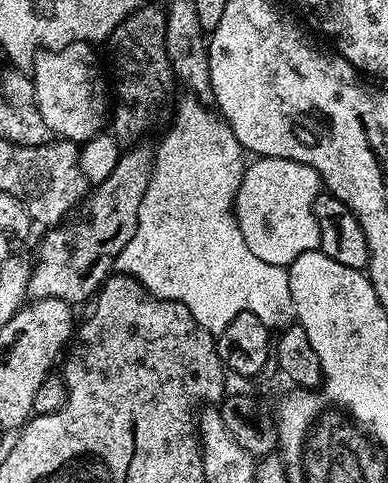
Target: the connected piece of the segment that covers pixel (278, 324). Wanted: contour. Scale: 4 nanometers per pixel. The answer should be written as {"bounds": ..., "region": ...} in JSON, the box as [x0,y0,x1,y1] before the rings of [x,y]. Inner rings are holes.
{"bounds":[115,102,294,337],"region":[[[192,102],[196,103],[177,109],[176,121],[168,136],[155,148],[156,161],[152,165],[150,185],[146,185],[146,197],[142,197],[142,206],[138,208],[136,232],[126,249],[118,253],[115,270],[140,282],[149,296],[186,305],[194,321],[213,337],[219,337],[222,329],[243,311],[254,313],[269,329],[283,328],[289,322],[294,295],[287,270],[278,265],[266,265],[266,261],[254,257],[236,224],[234,208],[244,176],[246,152],[231,127],[215,110],[207,111],[200,104],[203,102]]]}

